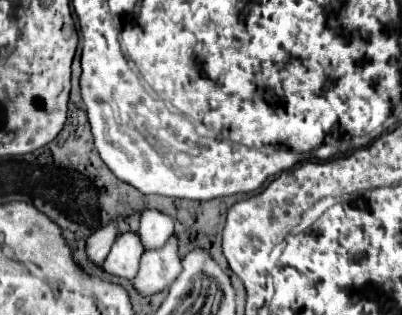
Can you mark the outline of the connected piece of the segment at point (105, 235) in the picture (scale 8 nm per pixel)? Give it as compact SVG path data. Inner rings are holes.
M118 220L108 222L104 228L98 228L86 242L86 250L88 250L88 258L96 264L102 266L102 262L106 260L112 244L116 242L116 238L120 236L118 230Z

